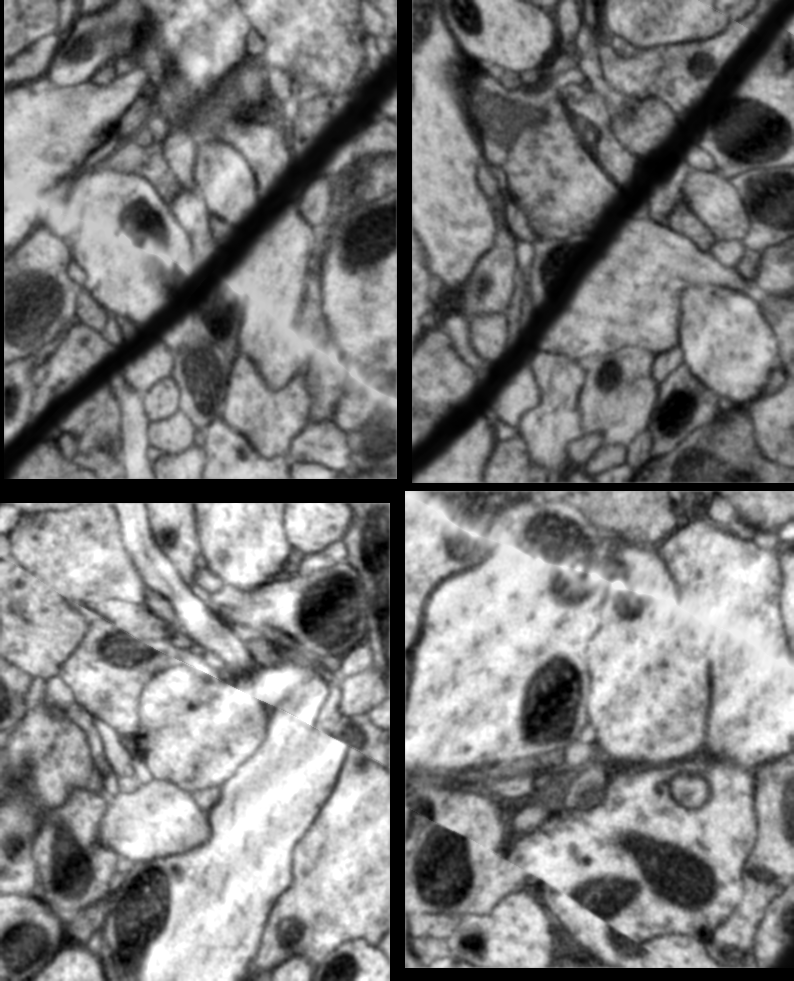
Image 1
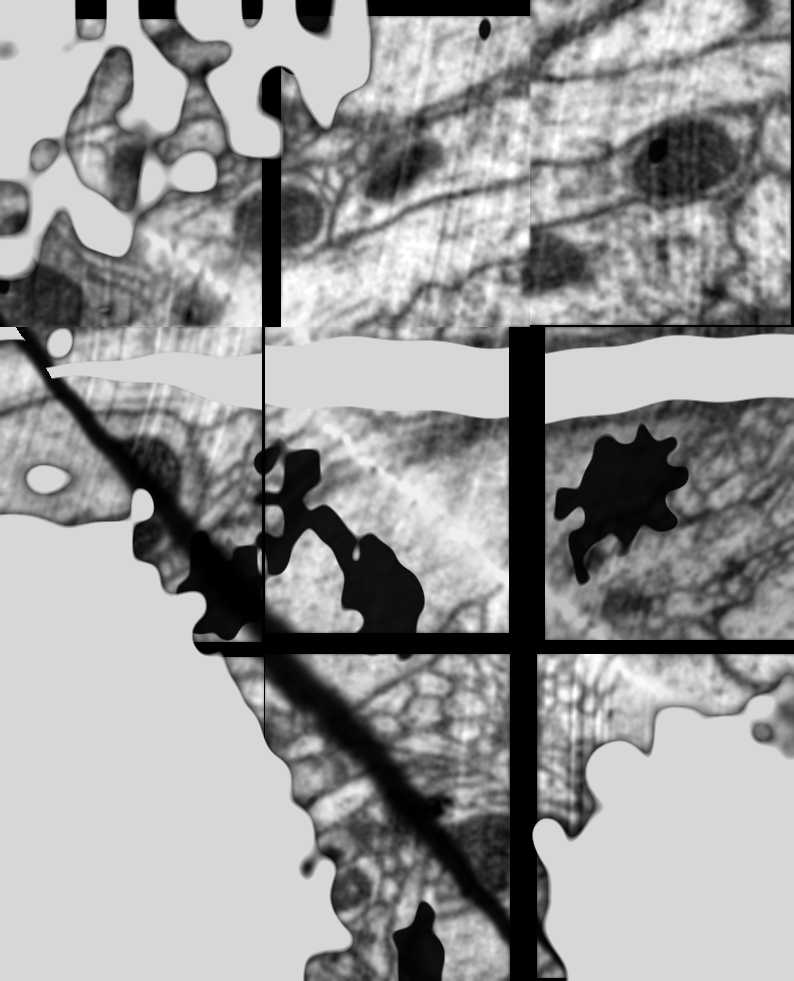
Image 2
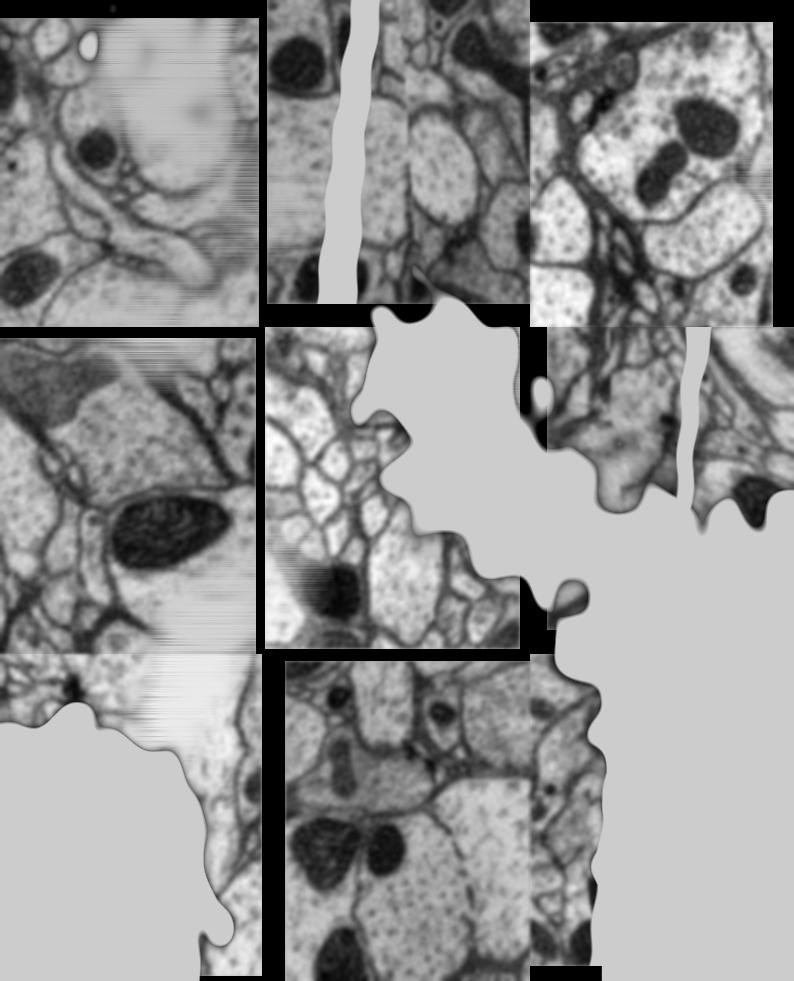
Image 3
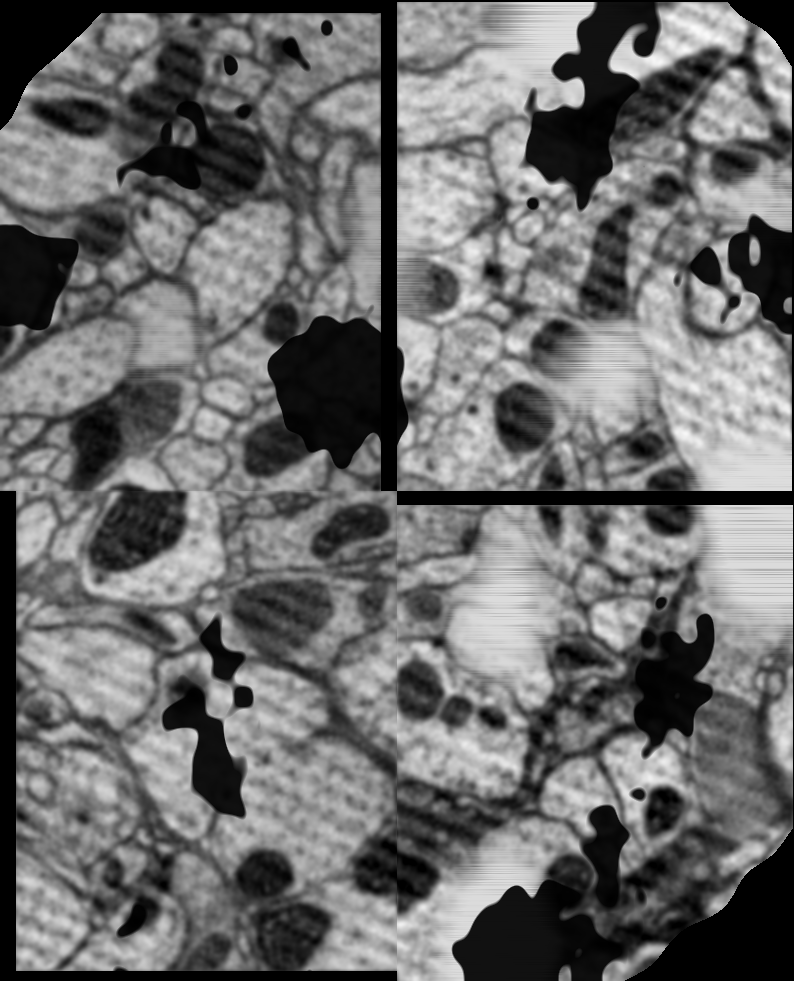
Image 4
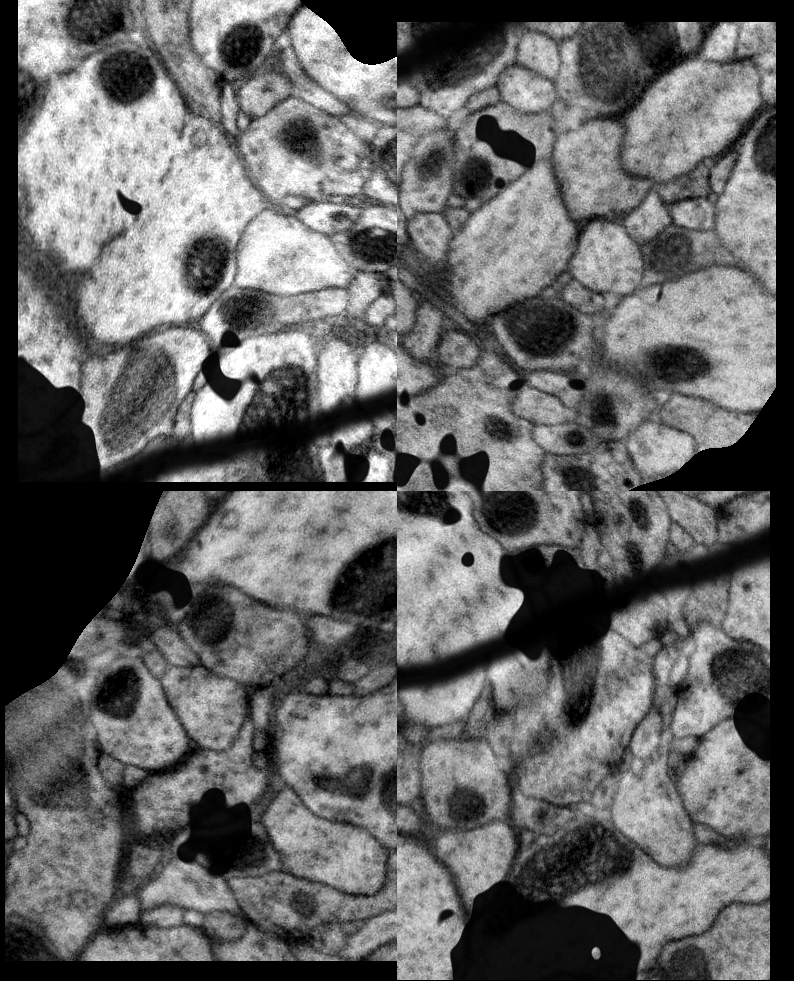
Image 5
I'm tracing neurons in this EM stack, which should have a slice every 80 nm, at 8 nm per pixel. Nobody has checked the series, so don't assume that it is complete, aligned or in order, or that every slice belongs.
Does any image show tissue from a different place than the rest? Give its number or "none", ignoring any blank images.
2

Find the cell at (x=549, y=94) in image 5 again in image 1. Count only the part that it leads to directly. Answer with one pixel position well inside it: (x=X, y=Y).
(x=179, y=432)

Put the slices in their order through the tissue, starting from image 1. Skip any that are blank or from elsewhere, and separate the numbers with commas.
1, 3, 4, 5

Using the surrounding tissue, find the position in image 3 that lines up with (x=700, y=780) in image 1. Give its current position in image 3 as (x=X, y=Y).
(x=709, y=29)

